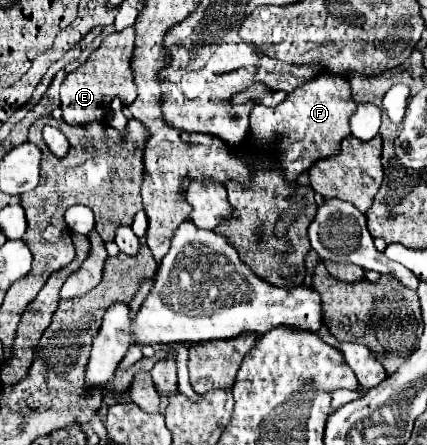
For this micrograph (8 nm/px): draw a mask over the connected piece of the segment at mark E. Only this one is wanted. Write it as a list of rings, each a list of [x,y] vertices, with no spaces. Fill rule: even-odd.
[[[133,27],[107,35],[101,47],[89,55],[85,65],[65,77],[61,85],[61,109],[63,119],[67,123],[71,125],[89,125],[93,121],[105,123],[113,99],[135,99],[137,89],[133,83],[133,71],[129,67],[133,55],[133,41],[135,41]]]

